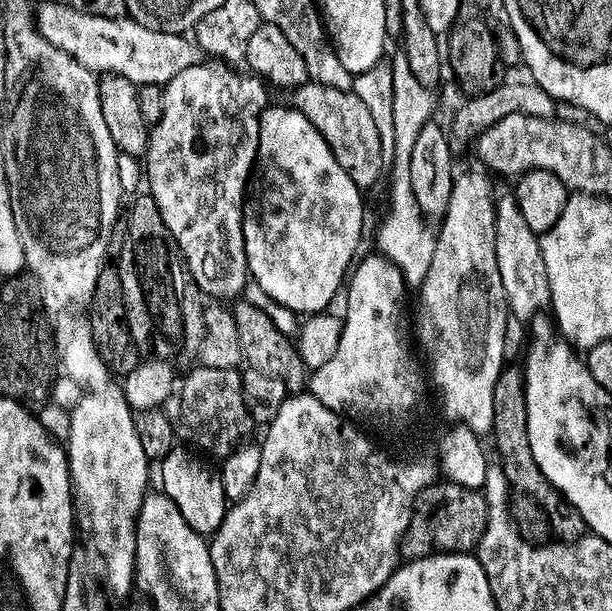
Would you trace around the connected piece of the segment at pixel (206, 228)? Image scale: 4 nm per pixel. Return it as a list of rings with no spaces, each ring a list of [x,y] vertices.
[[[201,62],[190,66],[186,70],[182,70],[182,74],[178,74],[173,80],[169,80],[163,85],[164,101],[162,102],[162,118],[158,118],[158,122],[151,125],[150,135],[148,138],[148,150],[146,153],[146,188],[154,198],[154,202],[158,202],[158,210],[162,214],[162,222],[166,222],[166,226],[170,230],[170,234],[174,238],[177,248],[180,250],[181,256],[184,258],[185,265],[192,281],[196,284],[197,289],[205,297],[211,298],[216,302],[235,301],[240,291],[244,288],[244,283],[249,283],[250,273],[248,270],[248,259],[246,258],[246,250],[244,249],[244,210],[246,207],[246,195],[244,196],[244,187],[248,184],[248,175],[253,175],[254,165],[258,160],[258,149],[260,146],[260,113],[266,107],[264,101],[265,81],[257,78],[252,74],[245,74],[243,71],[237,70],[235,67],[229,66],[223,62]]]

